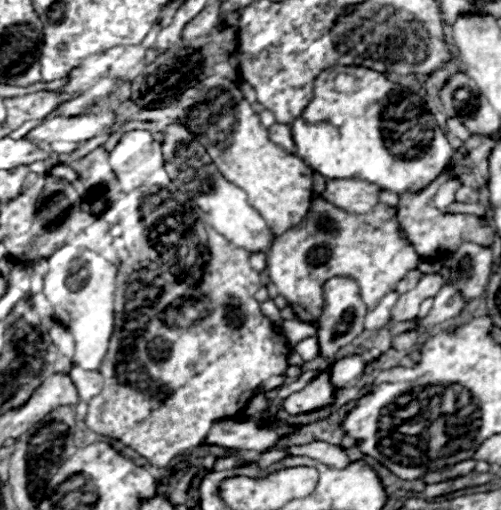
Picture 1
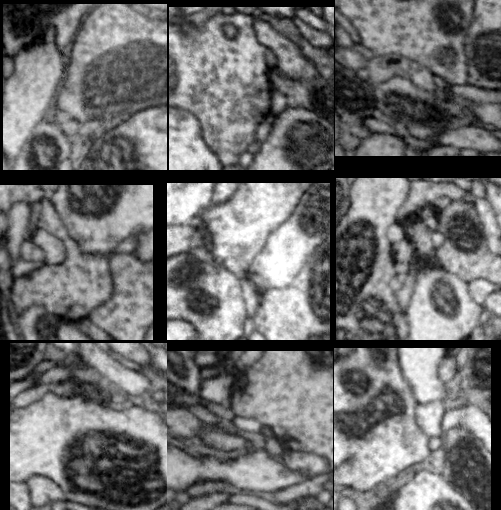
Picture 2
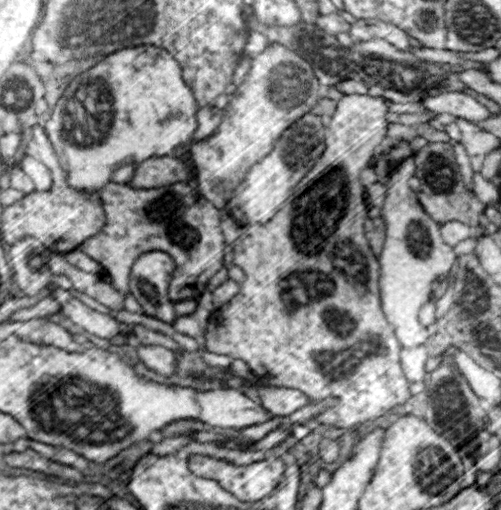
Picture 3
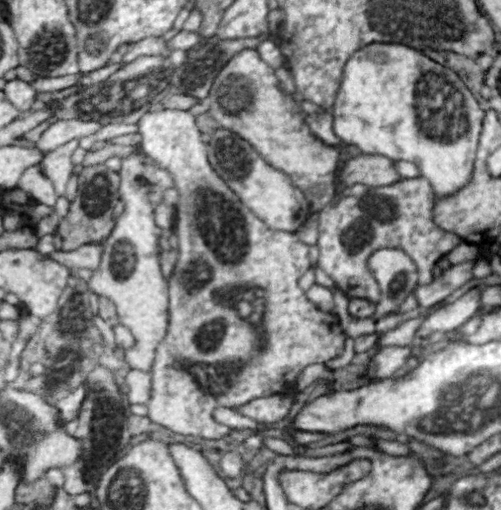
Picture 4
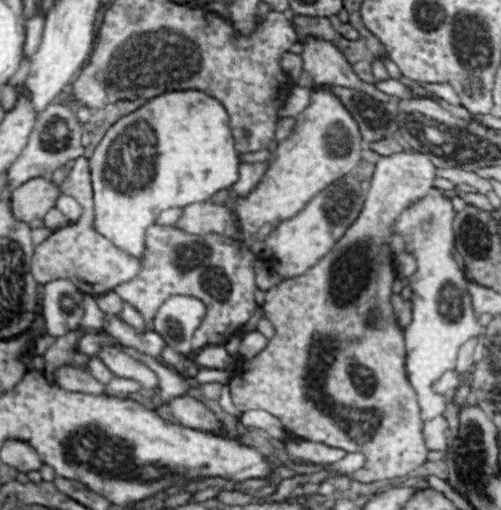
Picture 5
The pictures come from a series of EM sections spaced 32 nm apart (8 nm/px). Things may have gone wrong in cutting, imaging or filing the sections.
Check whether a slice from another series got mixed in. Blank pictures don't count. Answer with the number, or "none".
none

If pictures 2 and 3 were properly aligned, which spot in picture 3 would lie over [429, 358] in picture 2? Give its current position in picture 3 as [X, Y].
[414, 301]

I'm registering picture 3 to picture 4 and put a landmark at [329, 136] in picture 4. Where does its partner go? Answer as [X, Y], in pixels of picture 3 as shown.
[202, 133]

